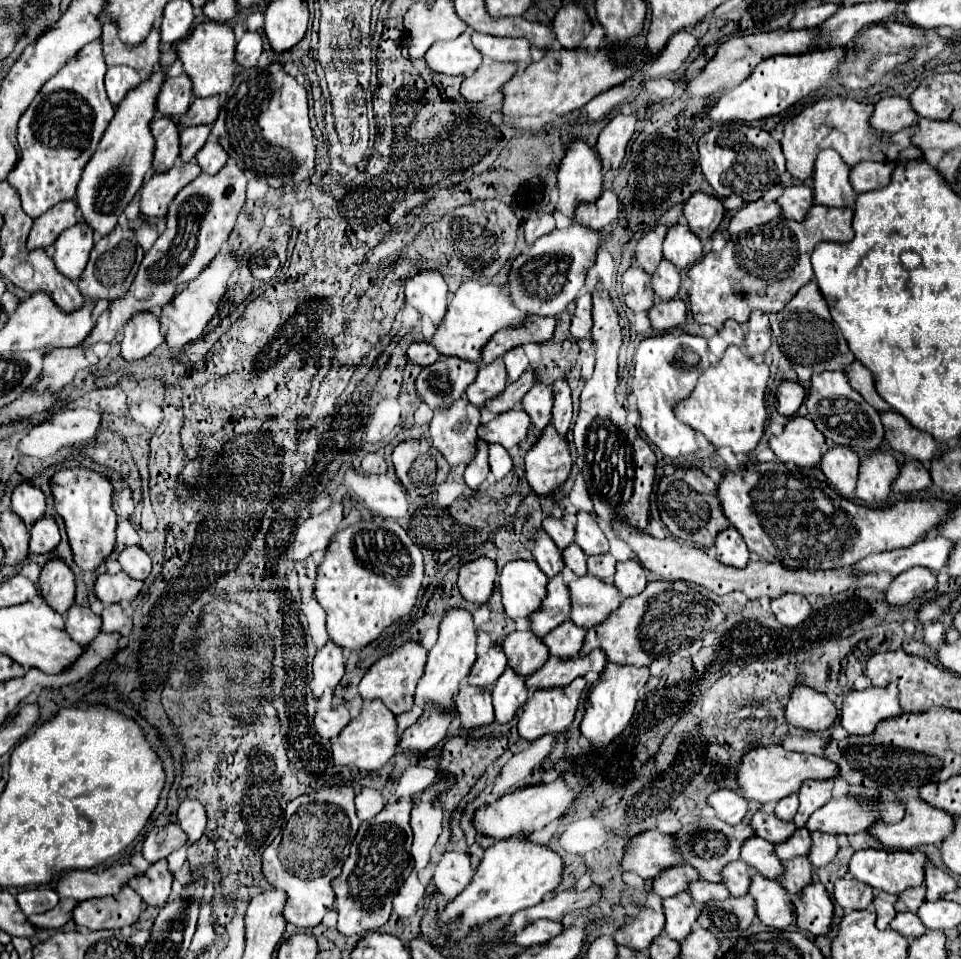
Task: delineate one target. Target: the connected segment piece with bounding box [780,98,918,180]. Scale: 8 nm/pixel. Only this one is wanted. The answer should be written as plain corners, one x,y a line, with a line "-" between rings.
826,98
804,108
784,126
784,138
780,144
786,156
786,170
796,180
810,178
816,154
824,148
834,148
836,152
840,152
840,156
850,168
862,160
896,160
898,152
910,146
910,136
918,130
918,126
902,130
898,132
898,136
874,132
868,126
872,110
874,106
866,106
850,98

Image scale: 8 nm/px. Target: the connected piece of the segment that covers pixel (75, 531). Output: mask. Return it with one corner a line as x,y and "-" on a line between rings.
62,468
52,480
50,488
56,502
56,512
62,516
74,552
74,562
82,570
94,570
102,558
114,550
116,542
116,514
112,508
112,484
102,472
90,468

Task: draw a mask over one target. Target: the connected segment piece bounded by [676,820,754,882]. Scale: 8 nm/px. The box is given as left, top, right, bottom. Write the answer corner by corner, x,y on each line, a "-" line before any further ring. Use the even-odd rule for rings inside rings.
718,820
718,828
716,830
704,830
704,832
696,832
690,838
684,838
680,832
676,832
676,850
680,852
682,860
686,864
690,864
692,868
698,870
700,878
708,880
708,882
720,882
720,870
728,864
738,860
740,856
740,846
746,838
750,838
754,834
754,830
748,824
736,824
736,826
728,826
726,822

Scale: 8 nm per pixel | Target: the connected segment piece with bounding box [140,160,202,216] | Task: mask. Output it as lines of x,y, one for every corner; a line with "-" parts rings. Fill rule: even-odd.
196,160
192,162
178,162
168,172
152,174
142,186
142,214
144,216
166,216
172,198
190,184
198,174
200,166

